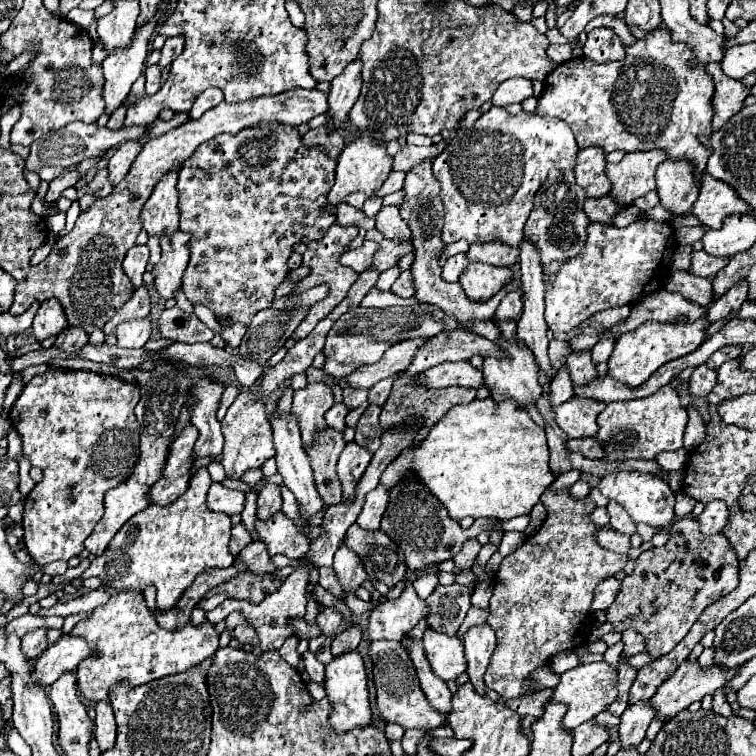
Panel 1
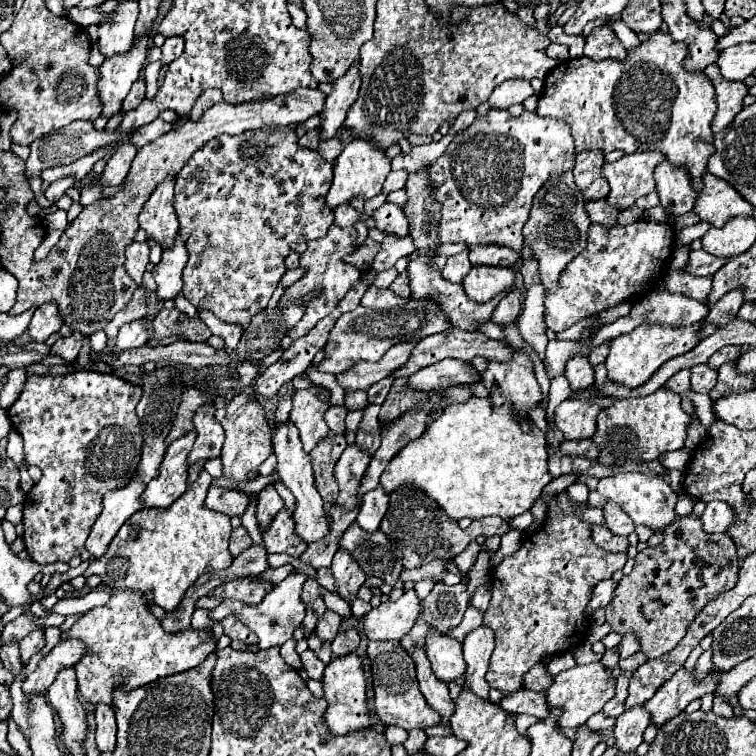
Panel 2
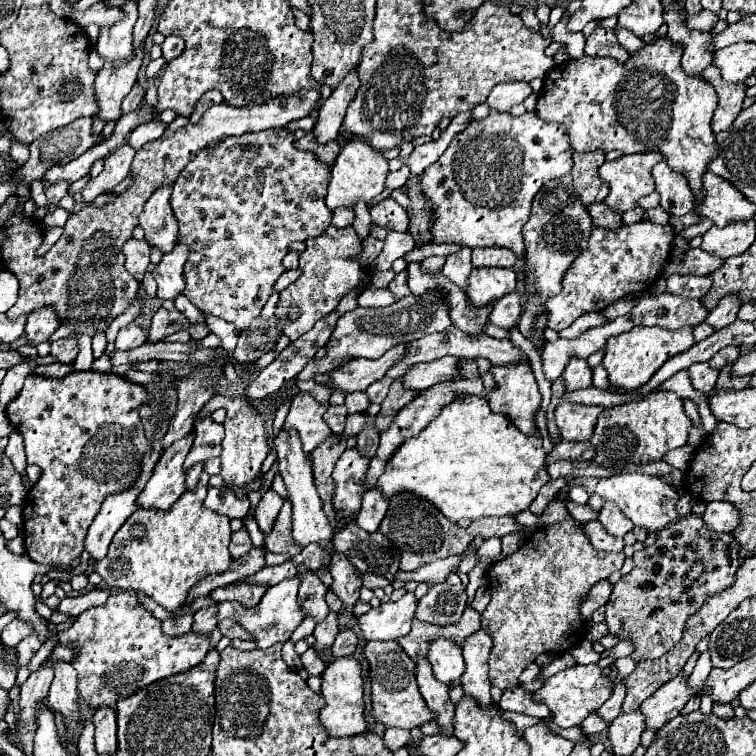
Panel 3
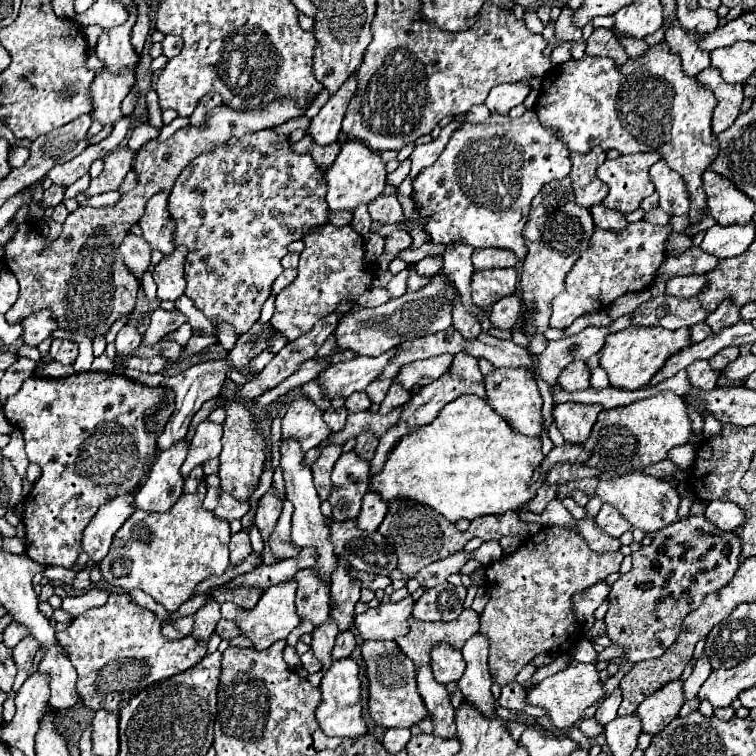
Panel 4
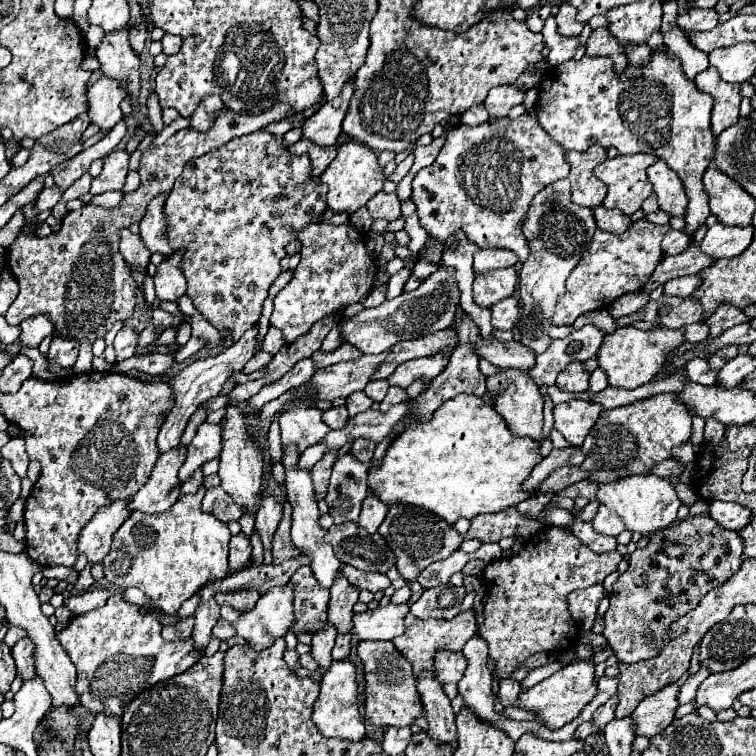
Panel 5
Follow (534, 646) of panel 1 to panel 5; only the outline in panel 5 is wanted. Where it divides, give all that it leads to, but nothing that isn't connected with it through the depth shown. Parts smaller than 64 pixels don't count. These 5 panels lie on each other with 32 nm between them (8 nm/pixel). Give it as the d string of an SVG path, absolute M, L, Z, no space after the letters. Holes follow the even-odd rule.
M542 528L524 544L522 552L514 554L512 558L500 558L490 562L482 574L482 584L486 588L486 604L484 604L484 624L480 626L478 634L488 644L490 658L494 658L498 666L498 678L508 678L510 672L516 670L516 664L526 660L530 654L558 652L564 648L570 650L572 646L576 646L578 626L570 618L566 596L572 590L602 584L604 578L618 568L620 560L622 556L616 550L604 554L592 552L566 528Z

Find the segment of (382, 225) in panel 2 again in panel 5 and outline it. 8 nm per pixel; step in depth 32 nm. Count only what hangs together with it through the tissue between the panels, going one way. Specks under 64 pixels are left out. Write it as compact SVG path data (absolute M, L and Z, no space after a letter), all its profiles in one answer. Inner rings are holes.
M376 192L368 204L368 212L372 218L384 218L384 220L396 220L400 216L400 200L396 192Z

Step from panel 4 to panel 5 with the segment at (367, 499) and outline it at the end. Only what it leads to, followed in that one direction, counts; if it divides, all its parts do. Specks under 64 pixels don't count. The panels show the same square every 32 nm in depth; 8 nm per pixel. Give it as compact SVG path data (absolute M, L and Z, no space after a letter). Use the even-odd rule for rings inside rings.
M368 494L368 498L362 504L358 526L360 528L366 528L370 534L376 534L378 532L378 526L382 524L382 520L386 516L386 512L388 512L388 506L382 504L378 496Z

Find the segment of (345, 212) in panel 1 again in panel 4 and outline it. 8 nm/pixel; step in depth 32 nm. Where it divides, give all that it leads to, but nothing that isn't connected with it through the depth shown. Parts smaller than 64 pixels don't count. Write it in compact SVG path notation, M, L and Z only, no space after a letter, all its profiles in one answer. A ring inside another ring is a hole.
M328 210L328 222L334 224L334 226L350 224L350 220L352 220L350 212L332 212L332 210Z

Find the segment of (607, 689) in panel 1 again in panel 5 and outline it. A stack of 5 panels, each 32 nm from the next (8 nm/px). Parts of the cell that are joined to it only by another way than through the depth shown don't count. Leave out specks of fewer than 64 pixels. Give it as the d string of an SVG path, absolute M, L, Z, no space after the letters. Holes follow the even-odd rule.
M574 662L564 666L562 670L558 670L556 674L552 674L550 678L542 680L540 684L532 686L530 690L522 692L518 696L518 708L526 710L528 714L540 718L540 722L550 728L550 730L558 730L564 724L568 724L570 720L574 720L582 708L594 698L596 694L596 682L594 682L594 666L588 662Z

